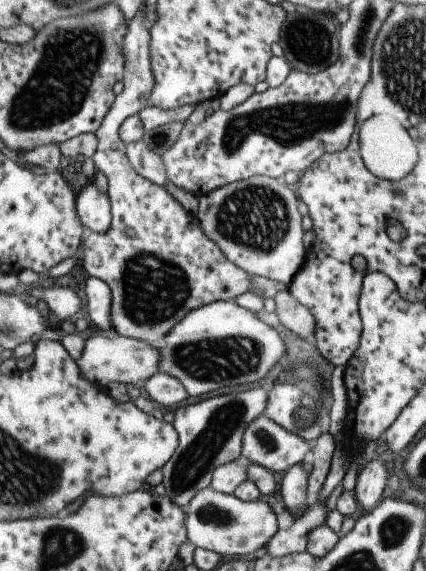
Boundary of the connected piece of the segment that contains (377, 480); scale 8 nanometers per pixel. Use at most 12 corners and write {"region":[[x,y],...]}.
{"region":[[373,459],[357,472],[352,489],[367,513],[381,501],[387,469]]}

